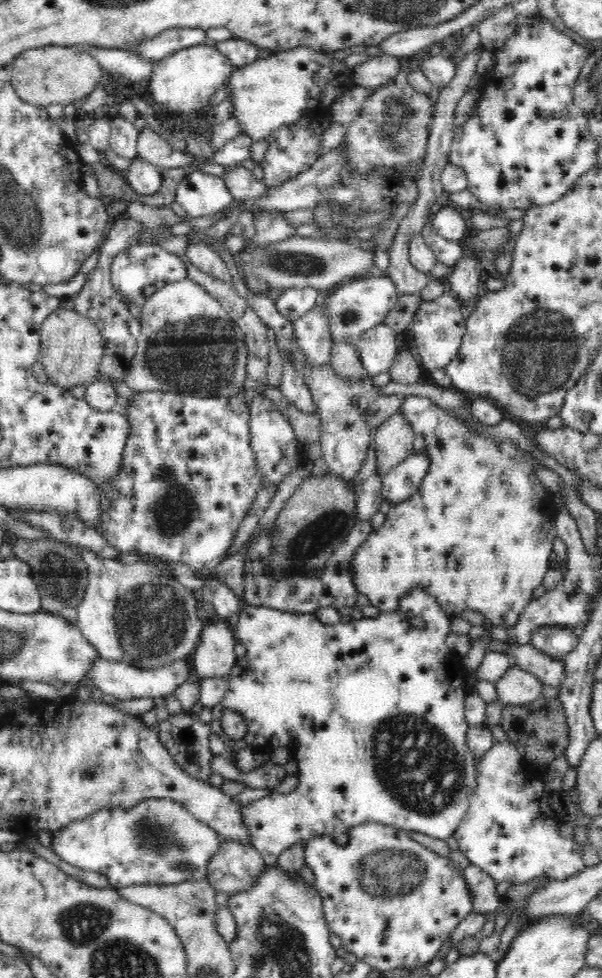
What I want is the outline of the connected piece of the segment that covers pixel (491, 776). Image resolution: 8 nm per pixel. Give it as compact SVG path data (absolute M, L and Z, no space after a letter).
M494 741L494 744L476 760L477 783L472 791L468 816L464 816L462 824L456 827L453 837L458 842L469 864L479 866L496 883L524 883L537 876L564 880L585 869L582 859L583 846L576 839L568 838L562 833L557 813L552 807L555 792L546 790L543 779L528 780L522 776L522 754L510 741Z

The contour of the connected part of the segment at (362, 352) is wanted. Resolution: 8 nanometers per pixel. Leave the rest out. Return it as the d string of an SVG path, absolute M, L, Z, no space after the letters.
M382 322L364 333L354 344L368 376L386 372L393 365L399 353L397 336Z

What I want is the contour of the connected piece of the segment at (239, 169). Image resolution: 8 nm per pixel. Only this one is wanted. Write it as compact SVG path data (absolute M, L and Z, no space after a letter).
M241 163L226 166L225 170L221 178L234 199L266 198L268 187L265 182L256 179Z

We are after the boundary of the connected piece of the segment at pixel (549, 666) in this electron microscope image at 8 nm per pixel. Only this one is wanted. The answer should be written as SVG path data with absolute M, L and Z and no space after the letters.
M531 642L524 643L510 643L509 658L515 661L515 664L522 668L525 672L530 672L534 677L538 678L543 685L551 686L561 689L563 680L565 678L565 664L564 661L552 658L550 655L536 649Z

